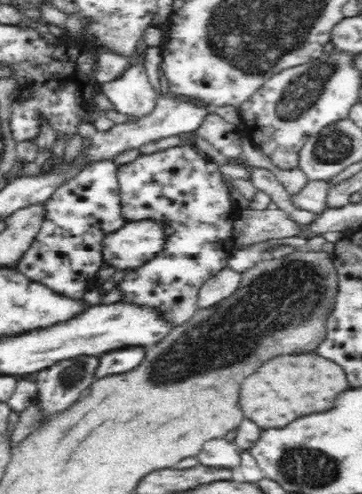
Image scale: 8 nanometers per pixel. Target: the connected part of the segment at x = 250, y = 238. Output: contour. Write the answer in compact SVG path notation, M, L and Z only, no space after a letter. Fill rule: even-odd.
M280 208L243 209L233 224L234 250L246 250L253 244L295 236L299 227L295 222L289 222L289 215Z

